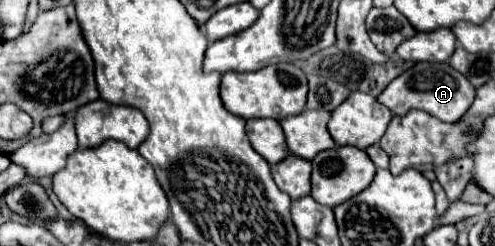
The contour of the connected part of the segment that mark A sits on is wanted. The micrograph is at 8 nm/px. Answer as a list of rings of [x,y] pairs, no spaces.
[[[415,63],[411,69],[399,75],[399,79],[393,79],[387,89],[379,95],[379,101],[393,113],[393,115],[407,115],[411,109],[425,111],[433,117],[437,117],[443,123],[455,123],[459,121],[465,111],[471,107],[475,99],[475,87],[459,75],[449,63]]]

